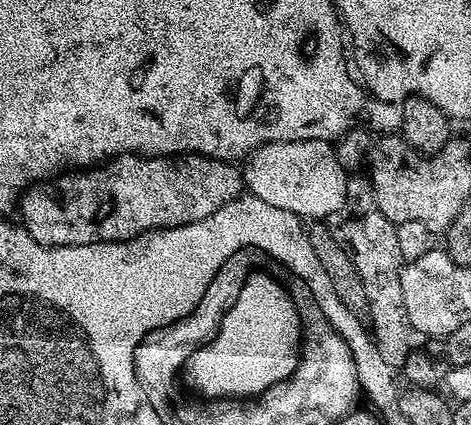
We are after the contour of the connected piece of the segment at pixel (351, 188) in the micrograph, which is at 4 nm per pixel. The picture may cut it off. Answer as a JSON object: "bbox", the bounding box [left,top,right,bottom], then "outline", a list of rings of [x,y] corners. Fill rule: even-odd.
{"bbox":[328,174,419,366],"outline":[[[354,174],[347,179],[347,202],[337,215],[329,221],[328,227],[337,235],[340,246],[352,258],[360,282],[364,282],[364,294],[368,294],[370,323],[374,345],[380,358],[391,366],[401,366],[408,354],[415,351],[419,333],[414,331],[404,306],[402,293],[402,244],[398,241],[399,229],[380,210],[374,201],[374,192],[365,175]],[[374,328],[374,332],[373,332]]]}

